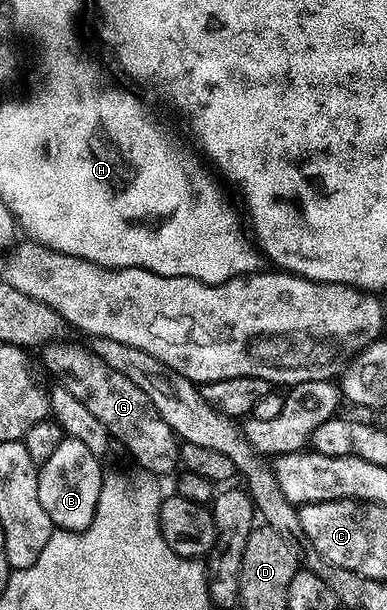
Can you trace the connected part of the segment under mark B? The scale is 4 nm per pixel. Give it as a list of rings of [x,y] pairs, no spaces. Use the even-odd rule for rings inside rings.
[[[65,437],[62,440],[62,444],[58,444],[58,448],[50,455],[50,460],[46,460],[43,466],[38,470],[38,500],[42,500],[42,508],[46,508],[46,516],[50,516],[53,527],[58,530],[75,530],[77,532],[84,530],[91,524],[96,515],[96,509],[98,508],[98,496],[102,492],[102,480],[105,476],[105,471],[100,470],[102,465],[101,459],[94,456],[94,452],[90,452],[90,448],[86,448],[86,444],[82,444],[82,440],[74,440],[70,437]]]

